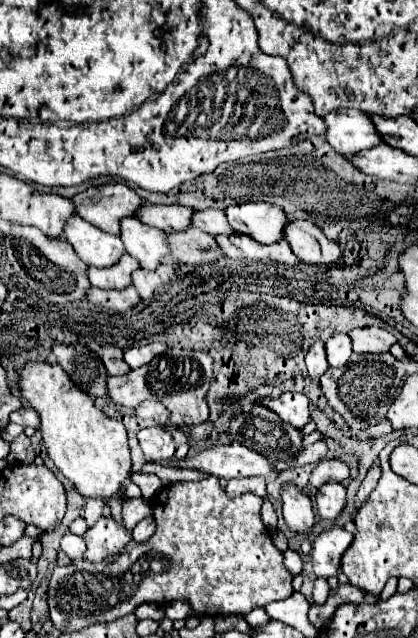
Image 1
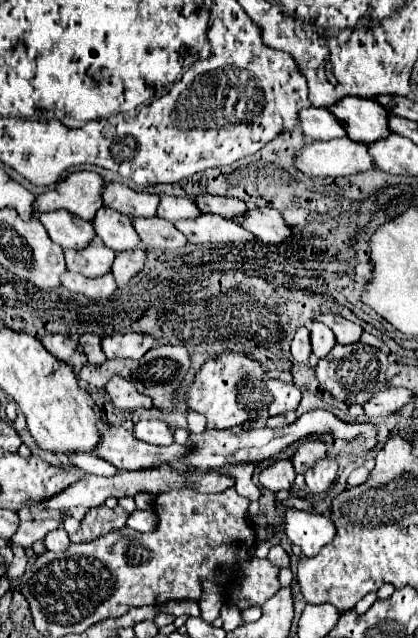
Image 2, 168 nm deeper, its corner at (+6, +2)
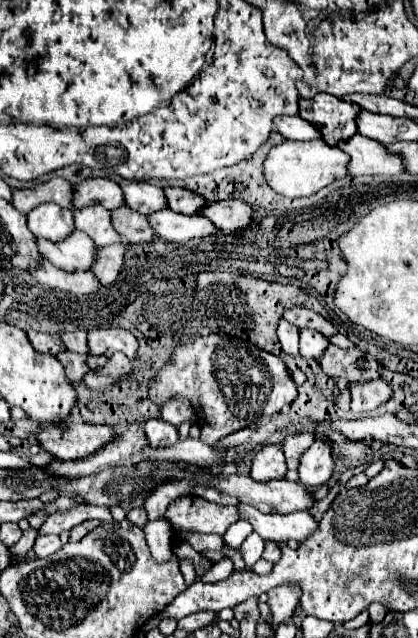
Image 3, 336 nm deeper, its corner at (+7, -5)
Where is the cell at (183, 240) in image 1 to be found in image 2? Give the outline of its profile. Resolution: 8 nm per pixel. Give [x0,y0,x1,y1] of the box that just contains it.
[132,216,186,250]

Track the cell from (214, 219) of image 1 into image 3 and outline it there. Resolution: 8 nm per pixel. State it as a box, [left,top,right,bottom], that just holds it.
[123,181,167,215]

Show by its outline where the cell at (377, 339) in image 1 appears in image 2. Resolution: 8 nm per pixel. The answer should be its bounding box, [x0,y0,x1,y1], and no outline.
[312,314,364,344]

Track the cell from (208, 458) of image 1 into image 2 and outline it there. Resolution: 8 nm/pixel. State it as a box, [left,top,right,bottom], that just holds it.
[94,426,190,470]

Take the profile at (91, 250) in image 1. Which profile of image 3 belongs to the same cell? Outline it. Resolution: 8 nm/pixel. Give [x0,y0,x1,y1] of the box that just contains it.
[27,203,75,243]

